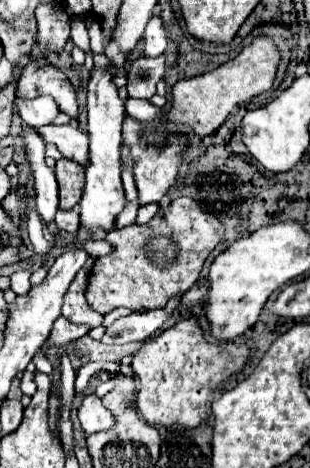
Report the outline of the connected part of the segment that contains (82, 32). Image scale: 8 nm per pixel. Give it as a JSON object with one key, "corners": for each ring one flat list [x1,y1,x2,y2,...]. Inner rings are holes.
{"corners":[[73,19,70,27,70,39,72,43,84,52,90,51,90,40,85,22,80,19]]}

